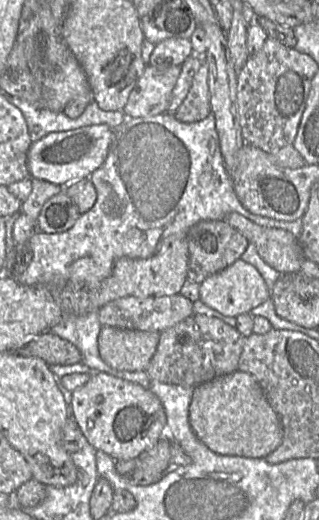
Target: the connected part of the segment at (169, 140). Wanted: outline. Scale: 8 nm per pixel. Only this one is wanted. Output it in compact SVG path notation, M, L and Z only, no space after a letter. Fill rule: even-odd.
M160 113L148 117L127 118L113 130L112 141L103 164L89 176L95 186L97 198L87 212L80 215L74 225L62 233L35 231L25 247L32 250L32 260L17 281L27 286L44 285L56 294L97 288L112 272L115 261L121 257L148 258L161 242L170 236L186 236L187 231L202 220L223 220L230 213L238 213L246 219L264 226L289 229L296 237L301 232L301 218L280 221L255 215L239 202L232 187L220 151L214 115L203 120L184 123L172 113Z

